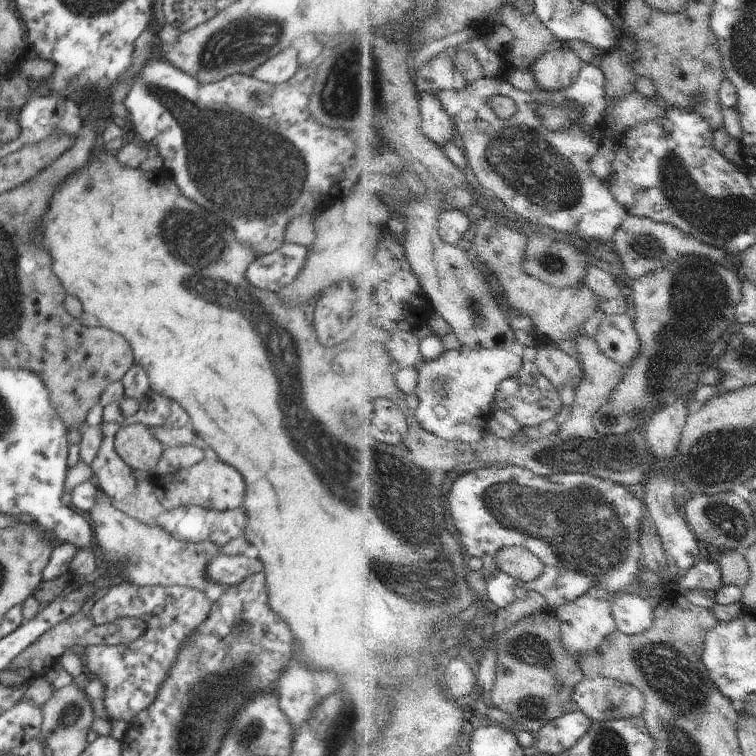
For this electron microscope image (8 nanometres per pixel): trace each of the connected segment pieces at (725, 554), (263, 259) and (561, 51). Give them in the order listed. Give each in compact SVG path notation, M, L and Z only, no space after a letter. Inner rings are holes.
M723 549L718 562L726 587L736 585L745 589L748 586L751 579L751 564L743 552Z
M284 242L271 253L256 256L246 269L245 280L257 289L276 293L299 275L308 249L305 246Z
M558 46L533 64L531 69L540 89L560 93L578 82L584 65L576 51Z

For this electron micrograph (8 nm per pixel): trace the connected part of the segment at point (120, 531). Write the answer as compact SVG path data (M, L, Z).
M103 497L86 516L93 527L96 551L106 553L109 566L118 565L121 568L119 577L123 582L138 586L190 587L201 591L213 584L207 577L207 567L212 559L222 554L220 546L215 542L193 543L178 540L156 526L156 522L130 518Z

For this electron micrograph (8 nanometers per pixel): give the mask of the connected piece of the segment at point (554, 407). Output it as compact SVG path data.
M526 360L520 374L508 379L500 389L496 407L513 414L525 427L537 427L549 420L558 418L564 408L560 391L542 372L537 360Z

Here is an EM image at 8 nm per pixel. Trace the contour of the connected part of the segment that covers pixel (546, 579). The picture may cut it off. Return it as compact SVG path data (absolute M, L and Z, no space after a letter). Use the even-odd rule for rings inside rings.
M522 465L484 467L456 476L449 492L451 514L467 552L484 559L482 574L487 582L488 596L500 608L511 603L513 591L518 587L540 592L551 604L552 611L576 602L598 585L604 585L612 592L632 592L643 597L662 596L663 588L646 590L639 579L644 569L643 530L650 512L645 502L628 489L629 486L588 473L560 473L543 477L533 472L530 474L530 469ZM512 545L525 546L544 561L545 571L538 580L527 583L499 567L496 555Z

